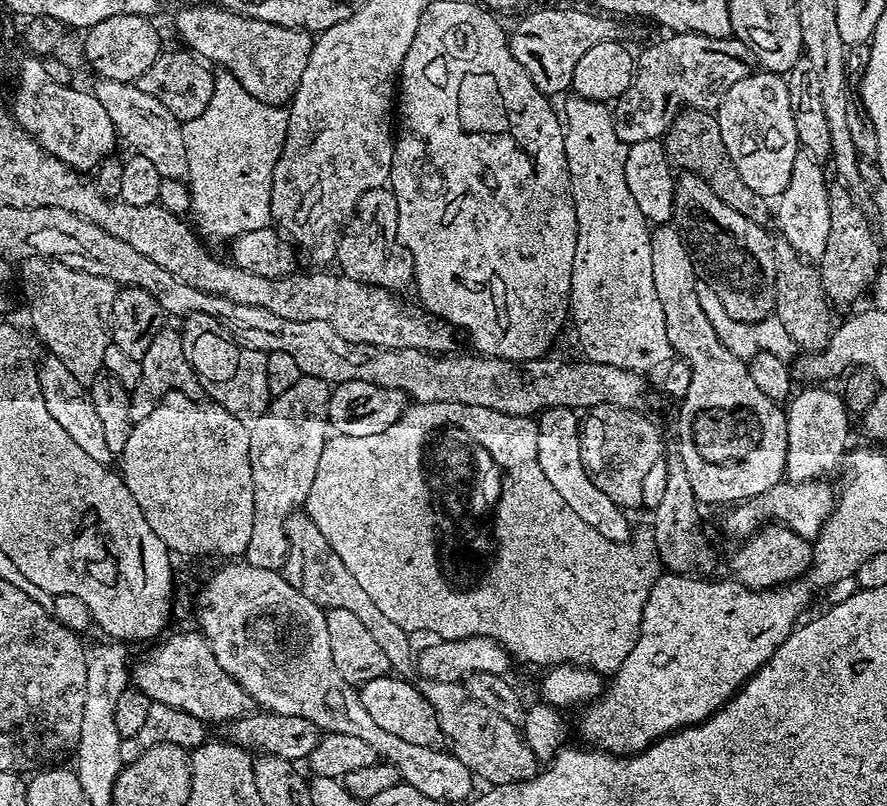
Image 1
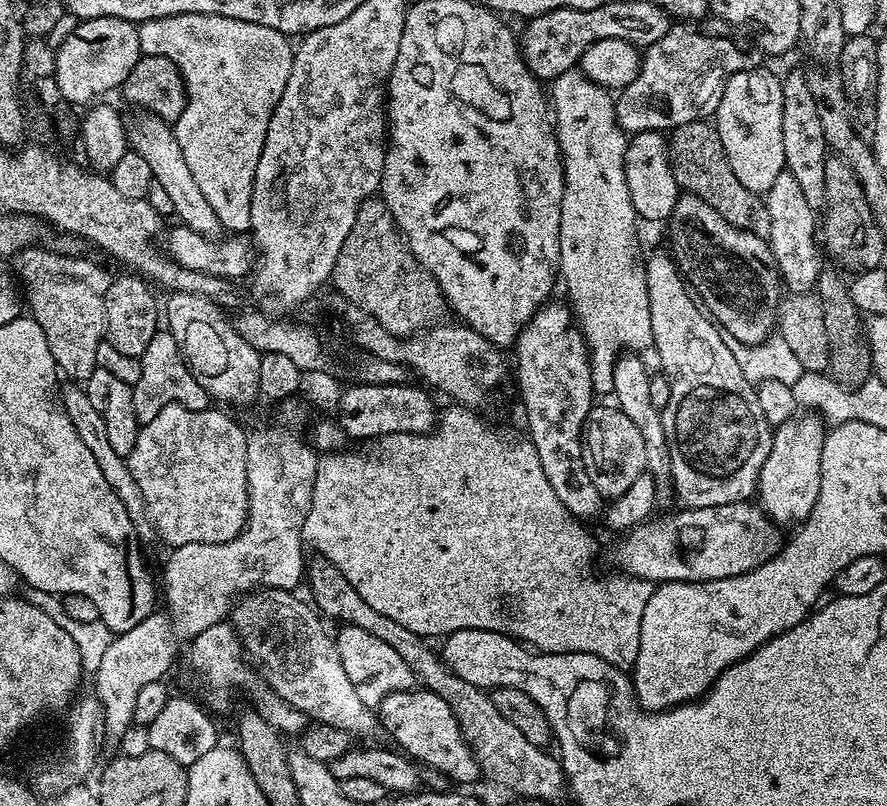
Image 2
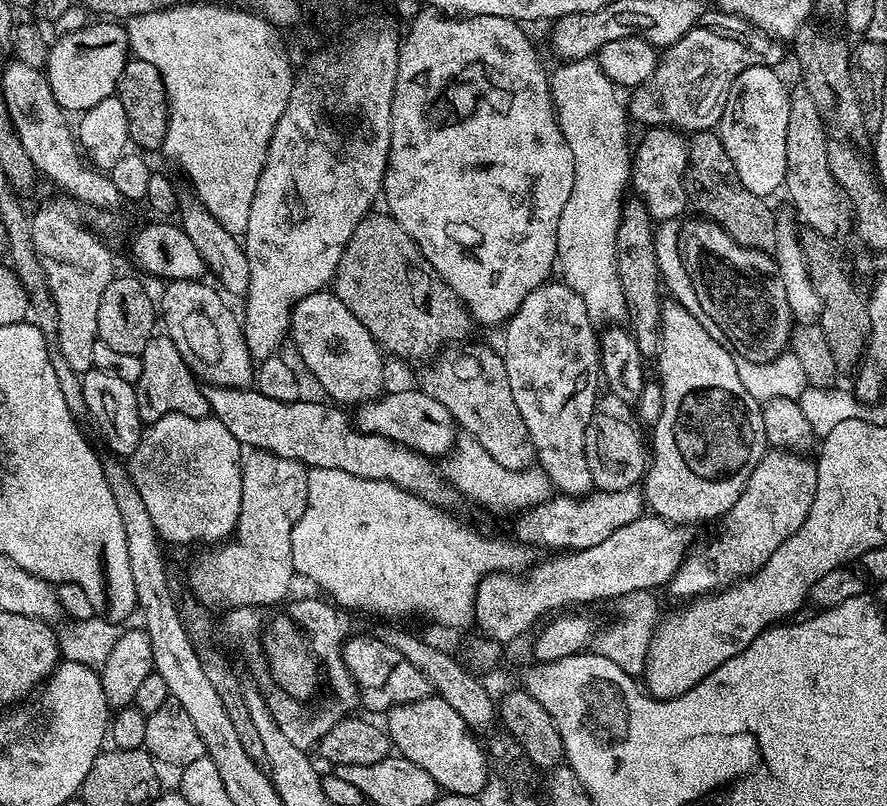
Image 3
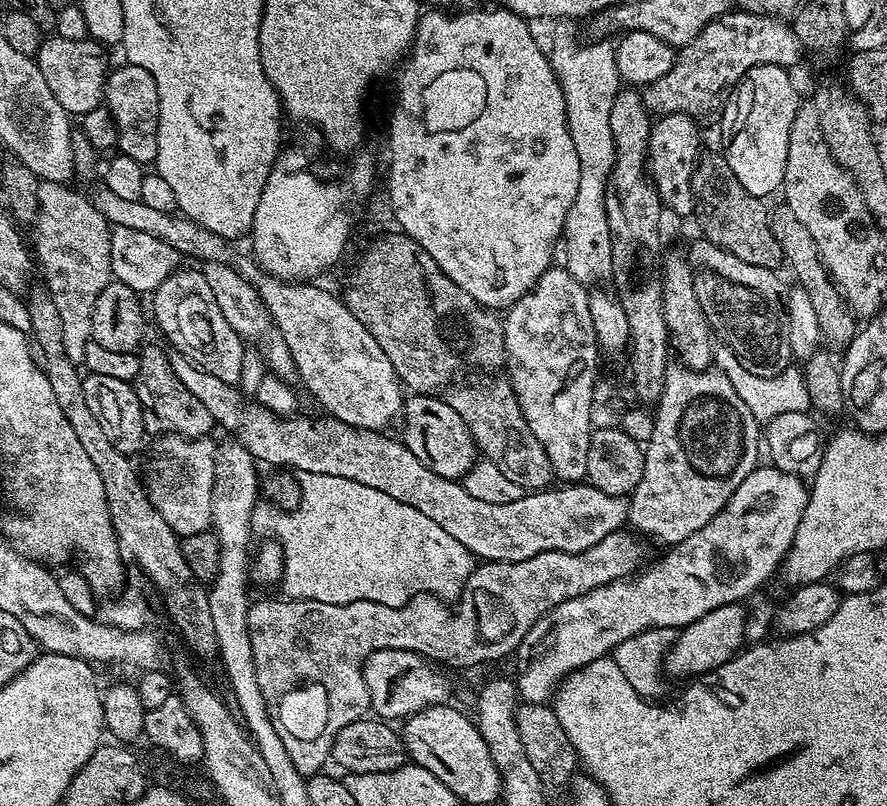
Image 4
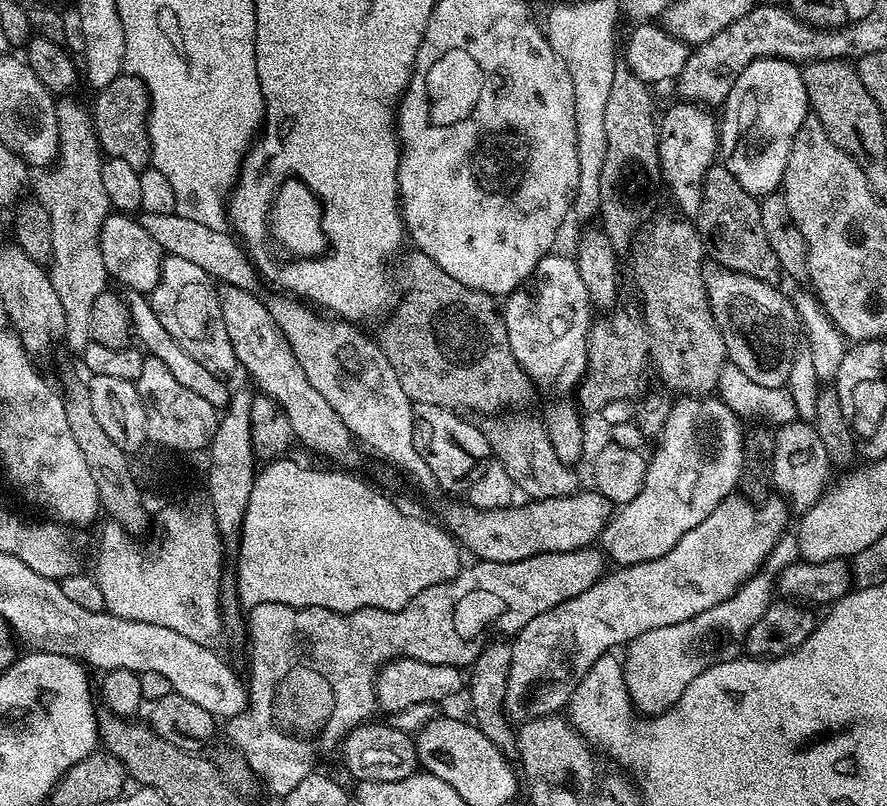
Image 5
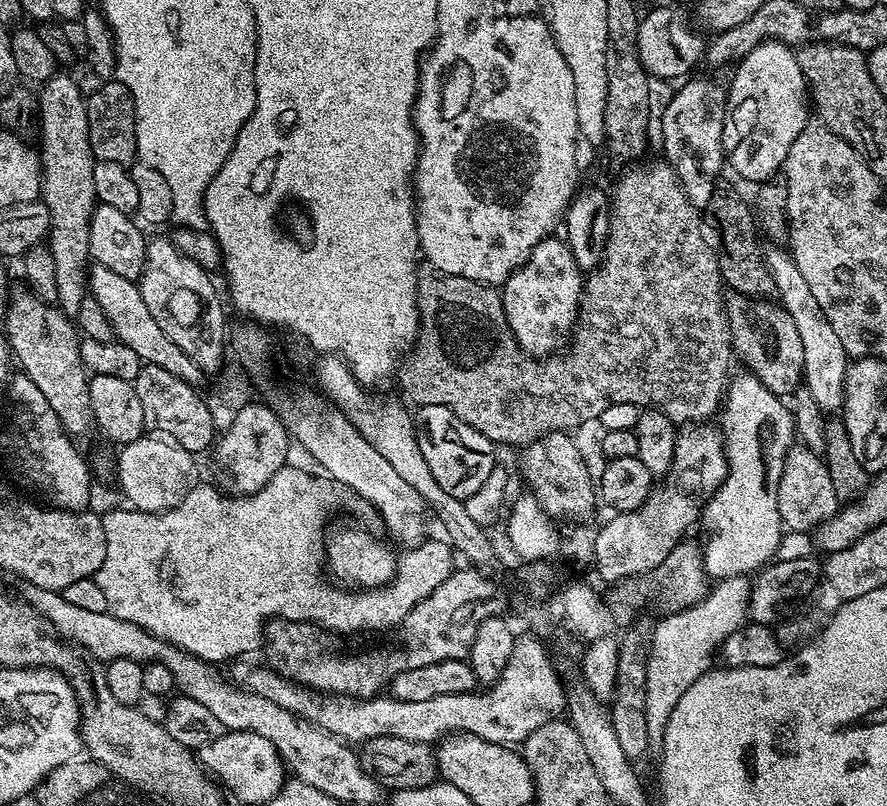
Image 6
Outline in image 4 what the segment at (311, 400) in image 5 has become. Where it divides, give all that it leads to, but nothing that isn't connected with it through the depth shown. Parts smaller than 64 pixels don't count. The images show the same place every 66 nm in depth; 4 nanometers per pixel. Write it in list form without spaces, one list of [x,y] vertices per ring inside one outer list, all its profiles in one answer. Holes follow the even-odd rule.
[[[215,258],[207,261],[202,271],[210,290],[214,290],[214,302],[218,302],[218,310],[222,310],[222,316],[226,318],[226,322],[230,322],[230,330],[234,330],[234,334],[238,334],[245,345],[252,347],[253,344],[257,348],[253,349],[264,361],[271,375],[289,382],[295,381],[297,374],[294,358],[290,358],[290,346],[286,346],[286,338],[282,338],[258,290],[254,290],[254,286],[250,286],[250,282],[246,282],[246,278],[242,278],[242,274],[238,274],[235,267]]]

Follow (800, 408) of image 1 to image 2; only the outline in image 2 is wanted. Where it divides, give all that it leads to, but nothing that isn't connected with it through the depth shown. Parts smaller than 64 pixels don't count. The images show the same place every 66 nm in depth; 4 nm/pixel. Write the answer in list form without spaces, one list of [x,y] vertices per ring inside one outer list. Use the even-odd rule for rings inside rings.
[[[796,414],[775,429],[772,450],[760,471],[758,502],[777,525],[788,524],[791,520],[803,522],[814,510],[820,489],[825,437],[825,421],[816,414]]]

